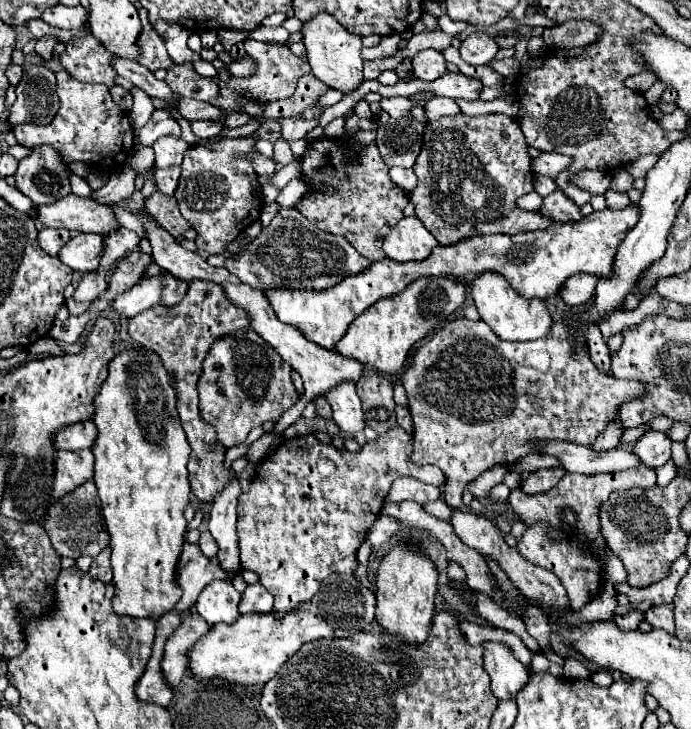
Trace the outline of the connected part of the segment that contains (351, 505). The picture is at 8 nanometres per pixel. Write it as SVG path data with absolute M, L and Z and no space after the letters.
M394 426L386 434L380 434L376 442L366 442L357 453L324 446L314 434L306 434L284 440L274 454L264 458L266 462L256 468L250 488L238 500L238 540L242 568L256 572L260 584L274 596L272 612L276 618L284 618L296 604L310 600L330 574L354 576L358 566L356 552L376 522L388 488L396 478L414 476L410 456L412 436Z

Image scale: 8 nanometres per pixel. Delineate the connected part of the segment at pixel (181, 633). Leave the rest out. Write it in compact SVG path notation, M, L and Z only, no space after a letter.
M184 616L182 624L166 642L162 670L170 686L178 686L186 672L186 652L210 630L210 624L202 616Z

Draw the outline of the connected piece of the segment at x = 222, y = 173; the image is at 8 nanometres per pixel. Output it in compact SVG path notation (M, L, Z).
M264 122L252 135L194 144L184 154L182 176L174 196L178 200L182 216L198 232L198 248L206 250L208 254L222 254L226 244L230 244L240 232L244 232L252 222L260 218L264 202L262 188L252 162L244 158L244 154L248 154L254 148L256 138L274 144L280 138L280 124Z

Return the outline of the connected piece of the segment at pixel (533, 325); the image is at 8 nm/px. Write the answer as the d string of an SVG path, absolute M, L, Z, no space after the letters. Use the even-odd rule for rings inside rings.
M484 272L480 274L472 284L468 284L468 290L472 292L474 304L482 316L482 320L500 336L500 340L508 342L528 342L528 340L538 340L548 336L552 330L552 316L546 308L544 302L540 300L526 300L516 290L508 284L508 280L500 274L494 272Z

